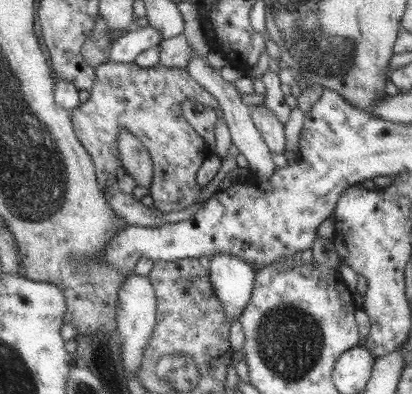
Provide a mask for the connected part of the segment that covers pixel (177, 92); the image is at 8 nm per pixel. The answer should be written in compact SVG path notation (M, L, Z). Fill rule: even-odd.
M101 63L95 68L95 81L86 101L69 111L74 136L90 155L94 165L97 183L101 187L110 186L115 182L117 168L121 167L118 158L116 135L123 128L135 134L135 137L145 146L152 161L152 180L148 187L149 195L153 199L153 206L158 211L179 211L189 208L196 203L200 187L196 182L196 173L202 161L212 152L208 149L200 135L185 121L181 115L181 104L186 99L192 99L203 107L218 107L216 99L205 91L189 74L185 68L168 68L159 63L145 68L129 63Z

